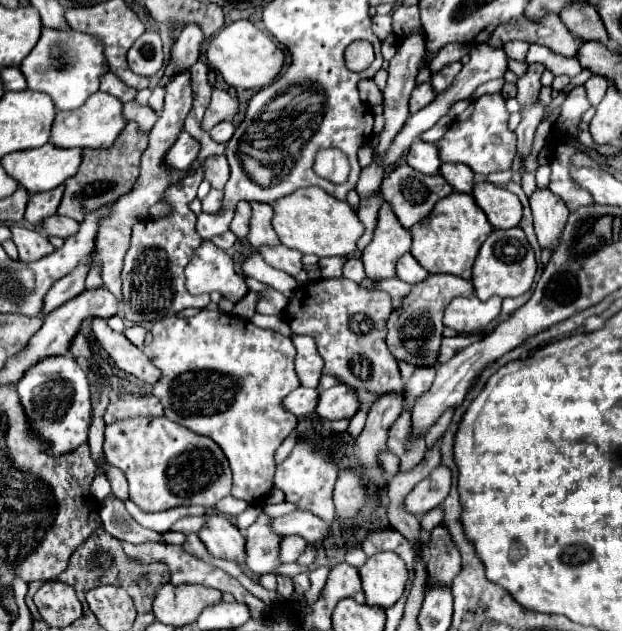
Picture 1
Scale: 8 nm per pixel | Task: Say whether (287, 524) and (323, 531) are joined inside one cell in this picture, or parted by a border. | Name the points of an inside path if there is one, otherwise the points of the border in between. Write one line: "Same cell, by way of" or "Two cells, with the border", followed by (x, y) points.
Same cell, by way of (319, 525)

